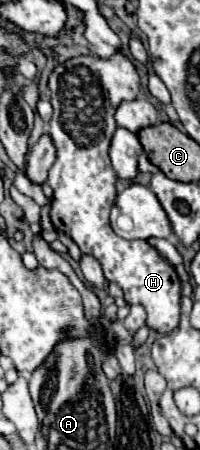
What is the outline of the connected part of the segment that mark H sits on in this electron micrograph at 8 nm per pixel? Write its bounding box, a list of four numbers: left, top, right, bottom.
[46,52,180,334]

